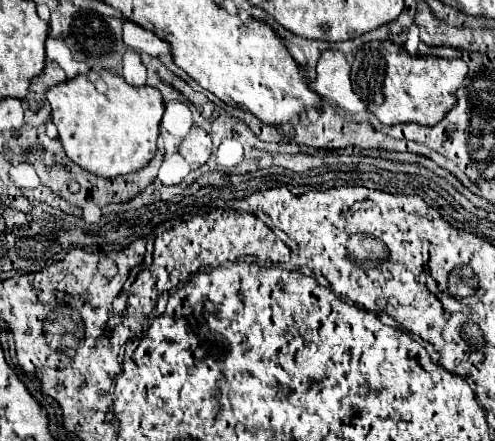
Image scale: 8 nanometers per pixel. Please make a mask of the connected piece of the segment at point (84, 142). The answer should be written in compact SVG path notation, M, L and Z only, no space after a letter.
M101 71L99 79L105 83L103 93L89 75L77 75L75 79L51 87L47 99L67 157L91 173L97 171L99 177L113 179L135 173L153 159L163 117L163 97L159 89L149 85L133 87L111 71Z

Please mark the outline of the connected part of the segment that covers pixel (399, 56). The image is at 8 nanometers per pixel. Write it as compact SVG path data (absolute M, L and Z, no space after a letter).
M369 41L361 45L353 57L353 91L383 125L413 121L431 127L439 123L453 109L455 91L467 75L467 63L463 59L409 55L405 47L393 41Z

